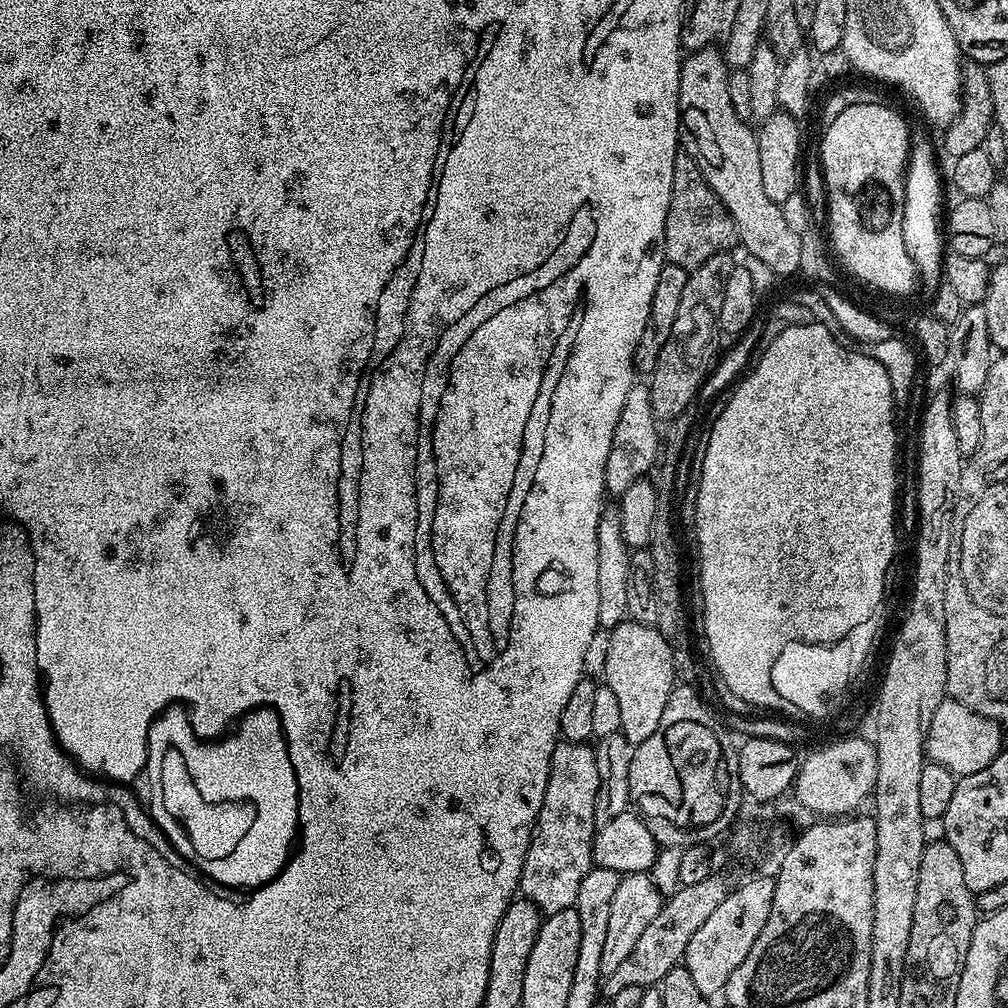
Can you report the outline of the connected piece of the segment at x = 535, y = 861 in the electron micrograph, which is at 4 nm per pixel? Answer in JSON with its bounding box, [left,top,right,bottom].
[518,743,600,913]

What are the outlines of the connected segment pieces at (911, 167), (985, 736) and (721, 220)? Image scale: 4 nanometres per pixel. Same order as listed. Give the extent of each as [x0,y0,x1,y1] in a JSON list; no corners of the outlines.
[[901,129,944,291],[926,698,1005,776],[663,151,738,270]]

